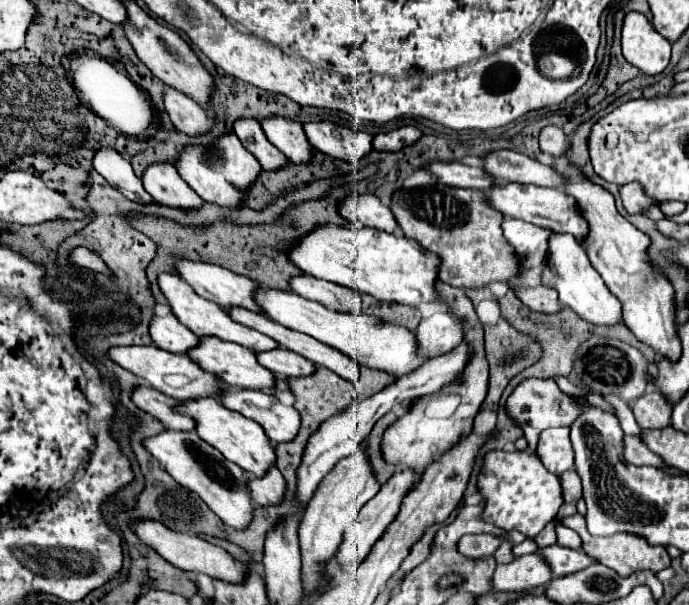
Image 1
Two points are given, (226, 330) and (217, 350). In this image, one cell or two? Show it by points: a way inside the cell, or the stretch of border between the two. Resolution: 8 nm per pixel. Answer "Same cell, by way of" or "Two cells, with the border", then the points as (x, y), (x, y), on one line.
Two cells, with the border (201, 338), (215, 337), (225, 342), (237, 343), (242, 347), (247, 347), (248, 349), (251, 349), (256, 354)

